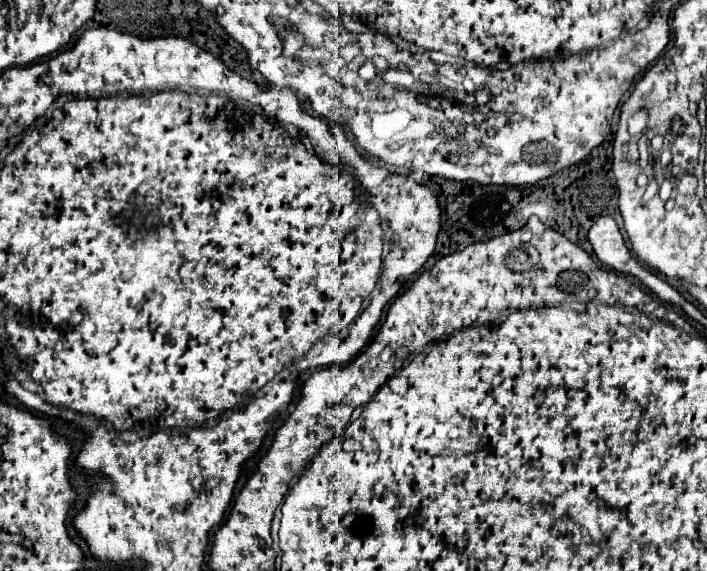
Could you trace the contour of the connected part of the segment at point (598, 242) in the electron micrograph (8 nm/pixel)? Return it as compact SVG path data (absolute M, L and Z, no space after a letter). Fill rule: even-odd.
M612 216L596 218L596 222L588 232L588 242L592 244L598 260L618 272L622 272L624 260L630 260L630 250L626 248Z

